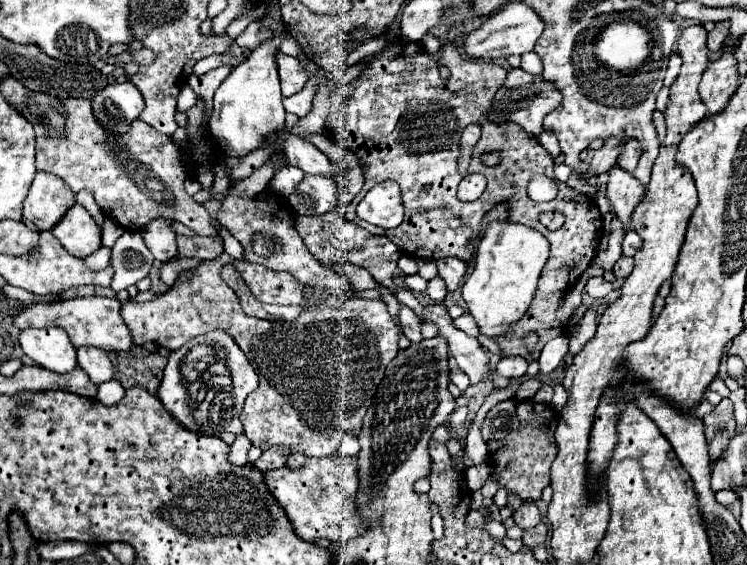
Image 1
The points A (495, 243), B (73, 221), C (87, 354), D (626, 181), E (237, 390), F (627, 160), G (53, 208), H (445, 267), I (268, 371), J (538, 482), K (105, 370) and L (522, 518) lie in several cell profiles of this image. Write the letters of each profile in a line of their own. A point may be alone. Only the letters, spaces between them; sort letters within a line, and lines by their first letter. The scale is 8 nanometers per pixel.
A
B
C K
D
E
F
G
H
I
J
L

